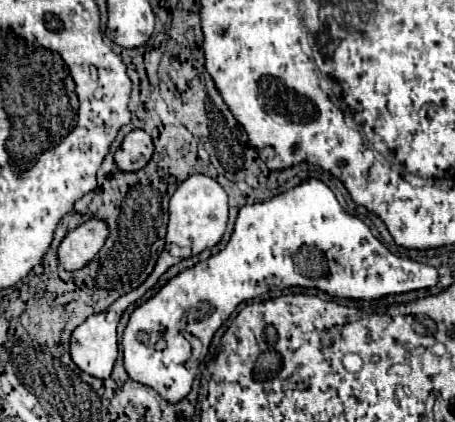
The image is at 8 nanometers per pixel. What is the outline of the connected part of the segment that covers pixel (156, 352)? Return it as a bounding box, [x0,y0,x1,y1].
[123,178,437,402]

